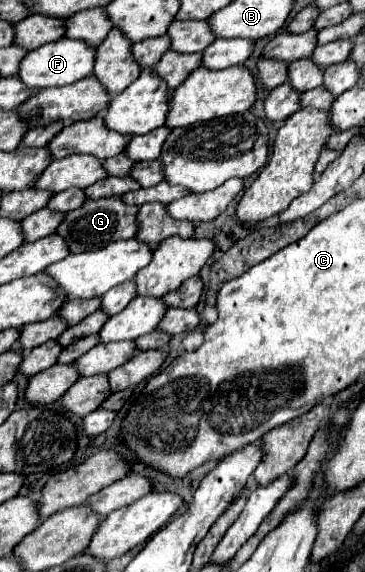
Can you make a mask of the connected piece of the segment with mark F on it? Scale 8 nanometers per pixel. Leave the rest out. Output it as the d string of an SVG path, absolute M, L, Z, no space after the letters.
M59 39L47 45L41 45L39 49L33 49L25 55L21 61L19 69L19 79L33 89L47 89L47 87L59 87L59 85L69 85L75 83L83 77L89 77L95 67L95 47L87 45L81 39Z

